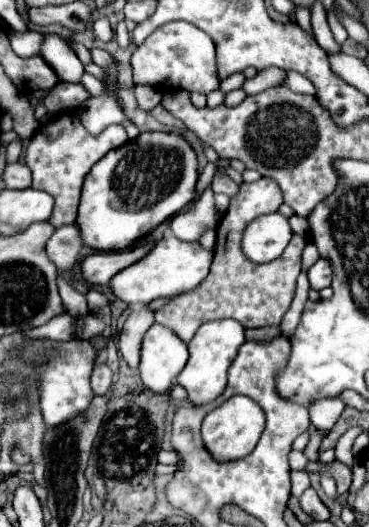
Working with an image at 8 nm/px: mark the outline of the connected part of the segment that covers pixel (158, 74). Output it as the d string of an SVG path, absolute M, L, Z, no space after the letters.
M172 21L158 27L144 45L136 47L132 53L132 71L134 83L144 83L158 87L160 91L198 91L210 93L218 89L220 81L216 79L216 59L214 59L214 43L212 39L200 31L198 27L186 21Z

